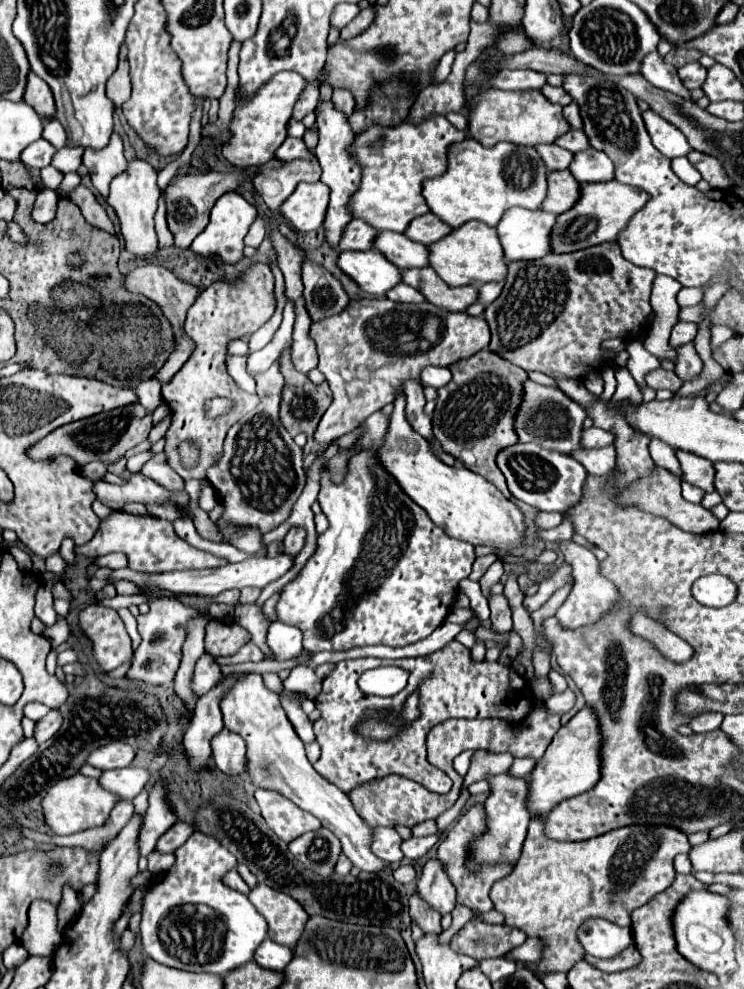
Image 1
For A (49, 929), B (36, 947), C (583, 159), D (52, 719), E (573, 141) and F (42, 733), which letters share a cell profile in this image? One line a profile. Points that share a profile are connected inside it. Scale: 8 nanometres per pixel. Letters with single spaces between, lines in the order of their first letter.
A B
C
D F
E

